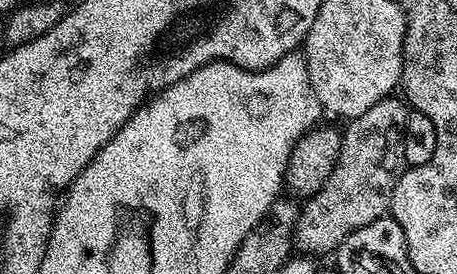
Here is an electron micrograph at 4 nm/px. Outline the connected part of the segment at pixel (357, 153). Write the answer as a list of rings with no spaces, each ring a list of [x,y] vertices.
[[[396,95],[383,97],[369,110],[350,119],[343,128],[343,140],[341,153],[338,156],[337,165],[331,170],[330,177],[314,196],[306,199],[300,205],[297,216],[297,225],[293,231],[293,242],[298,253],[320,258],[328,254],[336,253],[337,247],[347,239],[355,230],[367,226],[367,222],[375,222],[379,217],[389,212],[389,203],[393,197],[395,186],[399,182],[402,172],[407,165],[403,158],[403,138],[410,109],[404,99]]]

